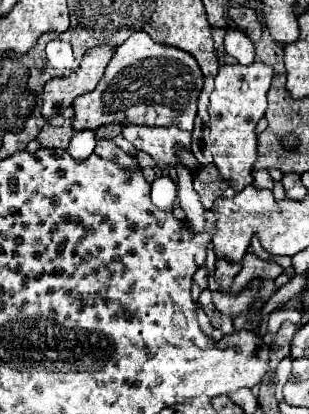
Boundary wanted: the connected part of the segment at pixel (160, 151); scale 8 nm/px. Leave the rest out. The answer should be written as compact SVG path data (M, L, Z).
M123 125L123 137L127 141L131 141L135 145L135 149L139 151L145 151L149 153L155 161L159 163L171 163L171 165L177 165L175 161L175 145L177 143L183 143L185 147L191 145L191 133L187 131L181 131L179 127L175 125L169 125L169 127L147 127L147 125Z

